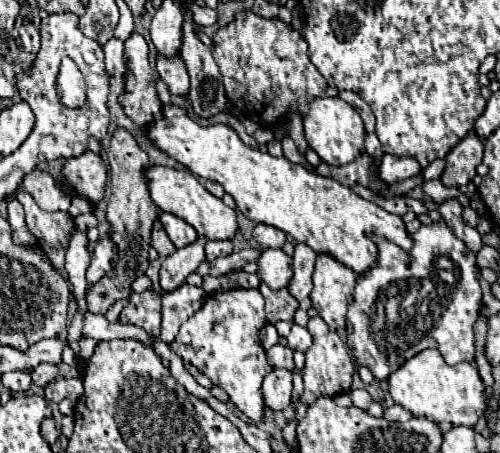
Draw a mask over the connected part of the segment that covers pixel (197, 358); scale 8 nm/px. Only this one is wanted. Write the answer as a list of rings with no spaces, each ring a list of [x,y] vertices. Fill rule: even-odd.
[[[225,290],[215,292],[179,330],[177,354],[205,374],[215,386],[221,386],[231,402],[251,420],[263,418],[261,382],[273,370],[267,364],[265,350],[259,342],[259,330],[267,324],[263,310],[263,296],[259,290]]]

